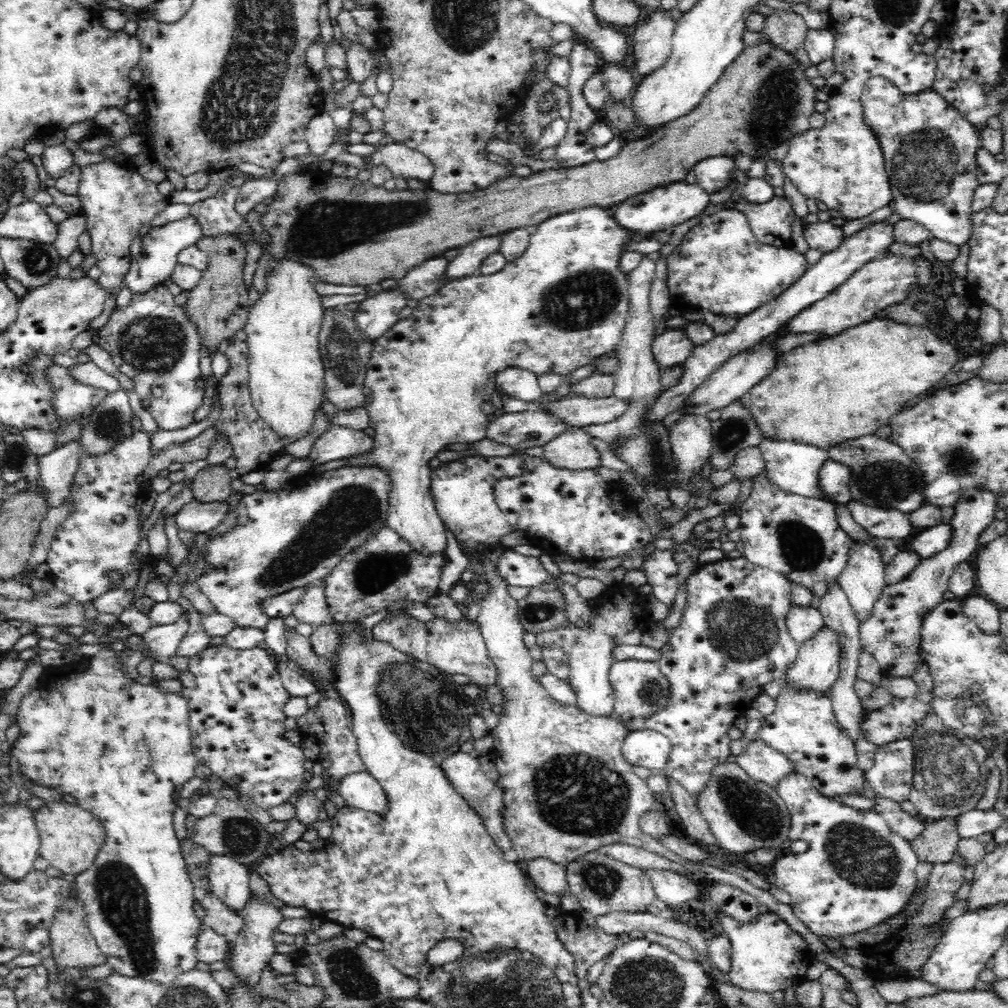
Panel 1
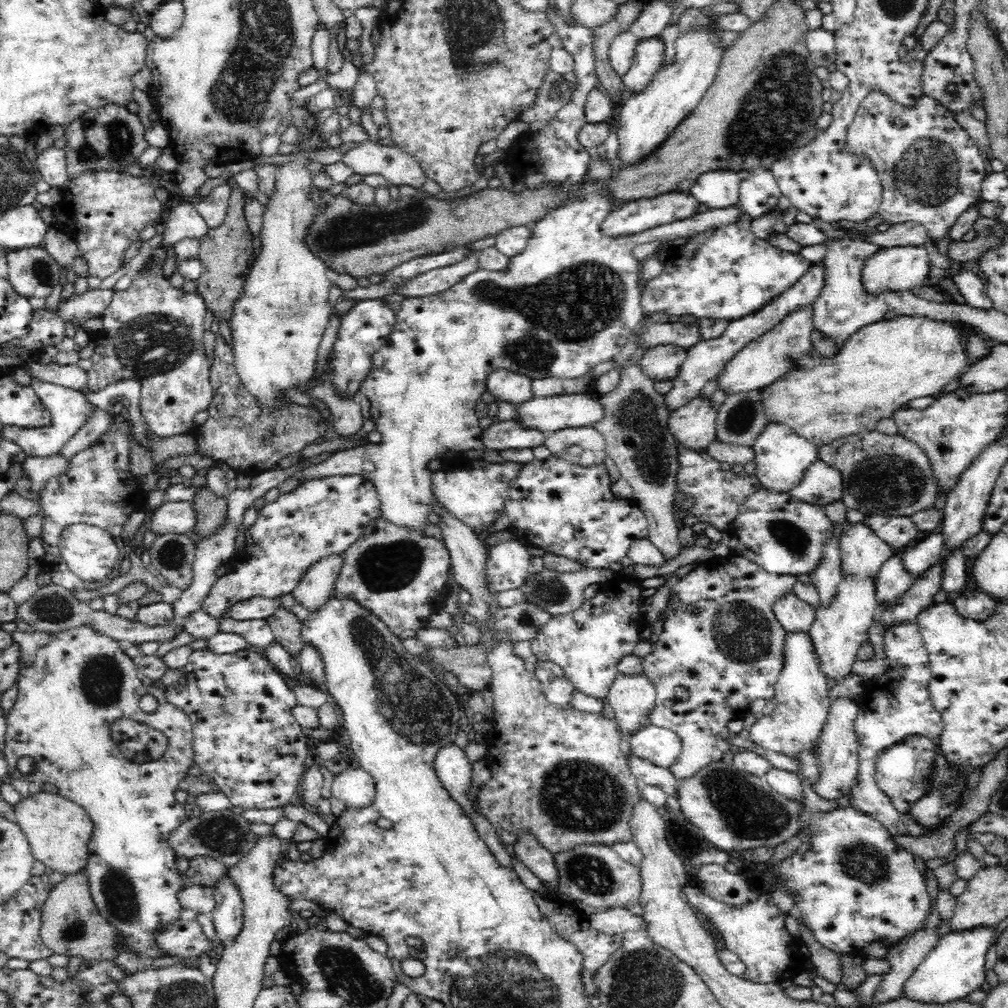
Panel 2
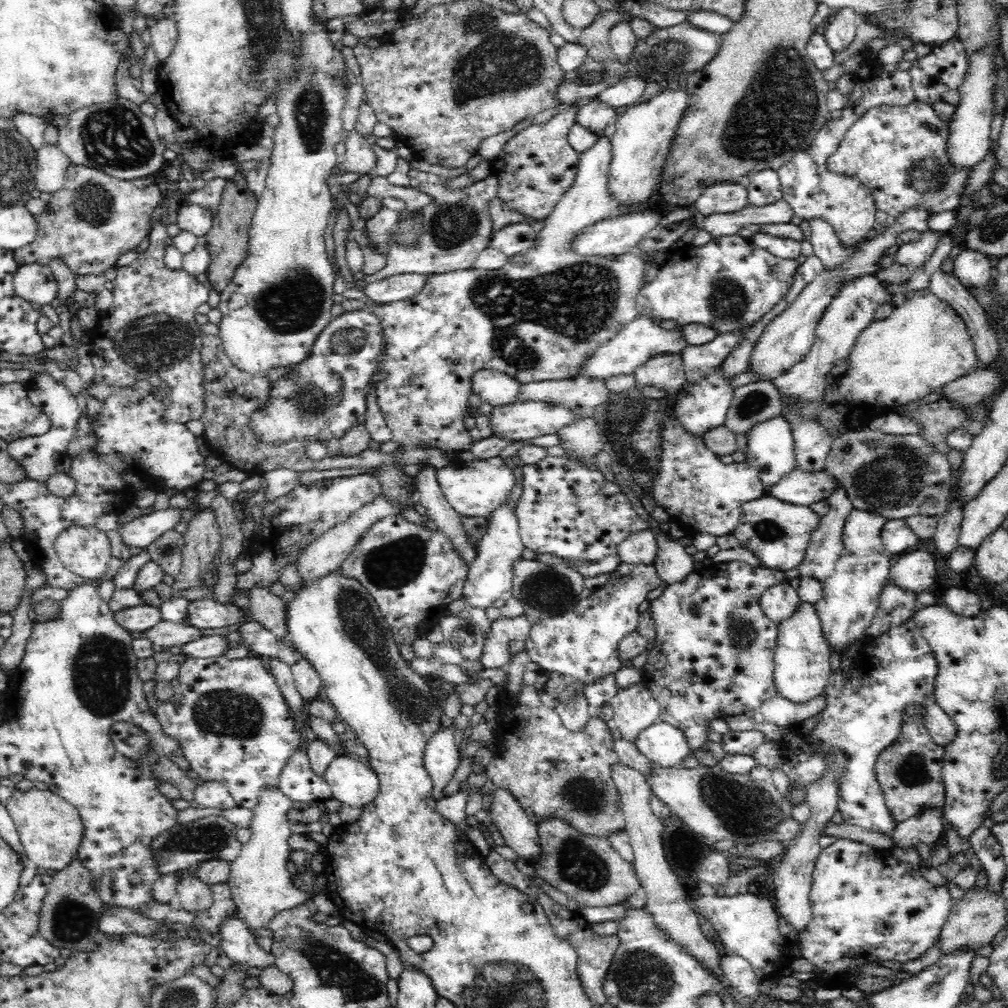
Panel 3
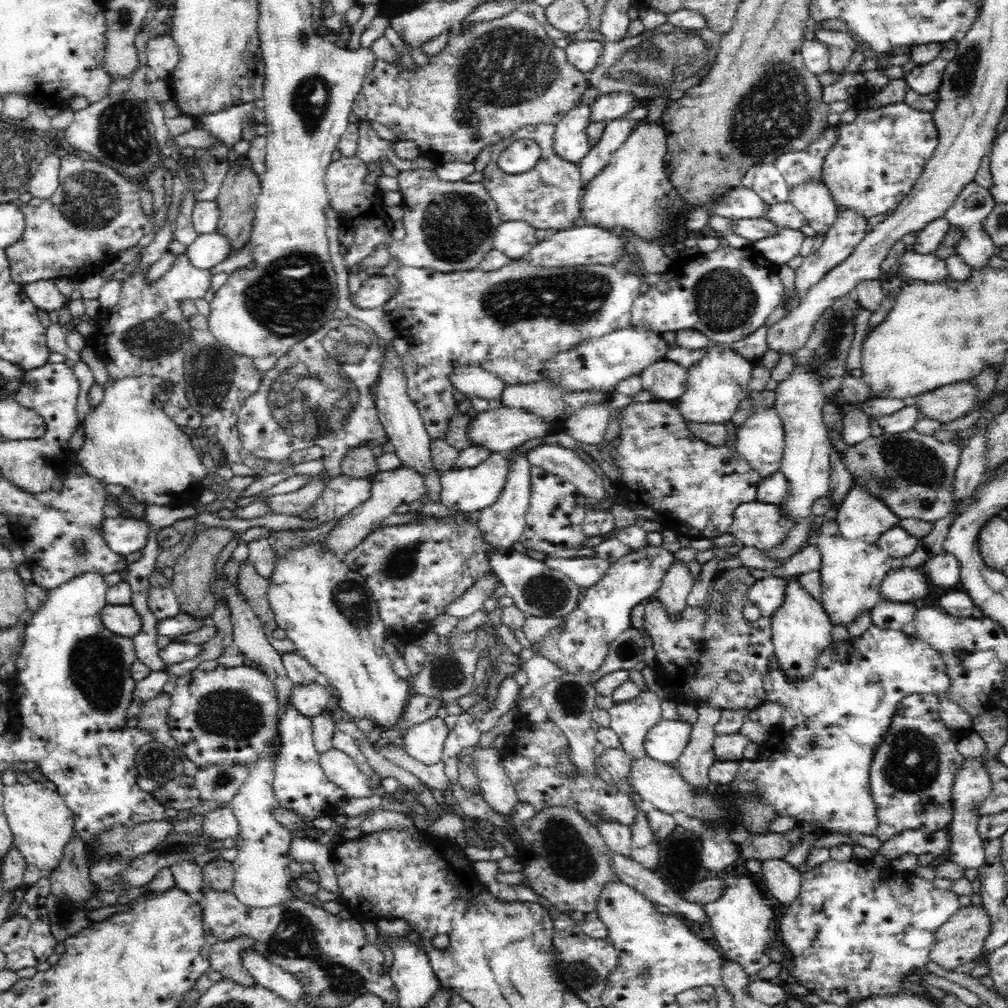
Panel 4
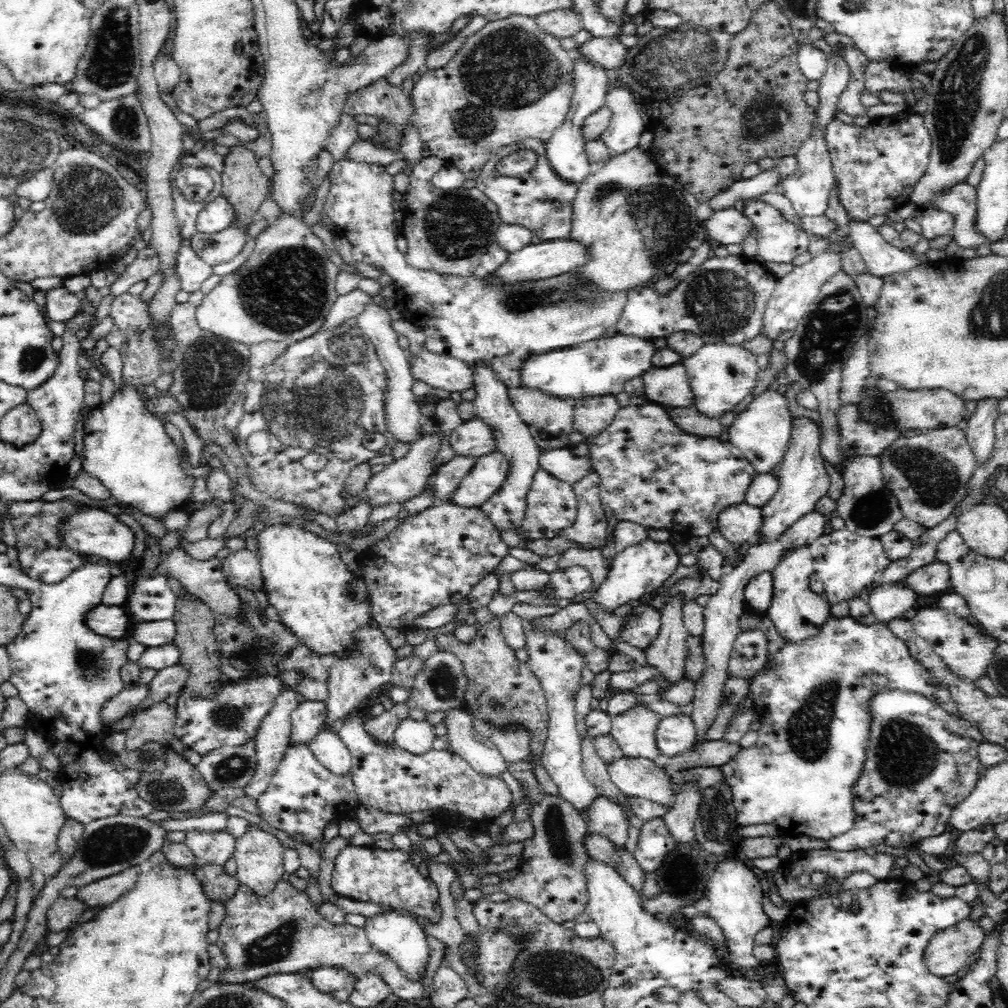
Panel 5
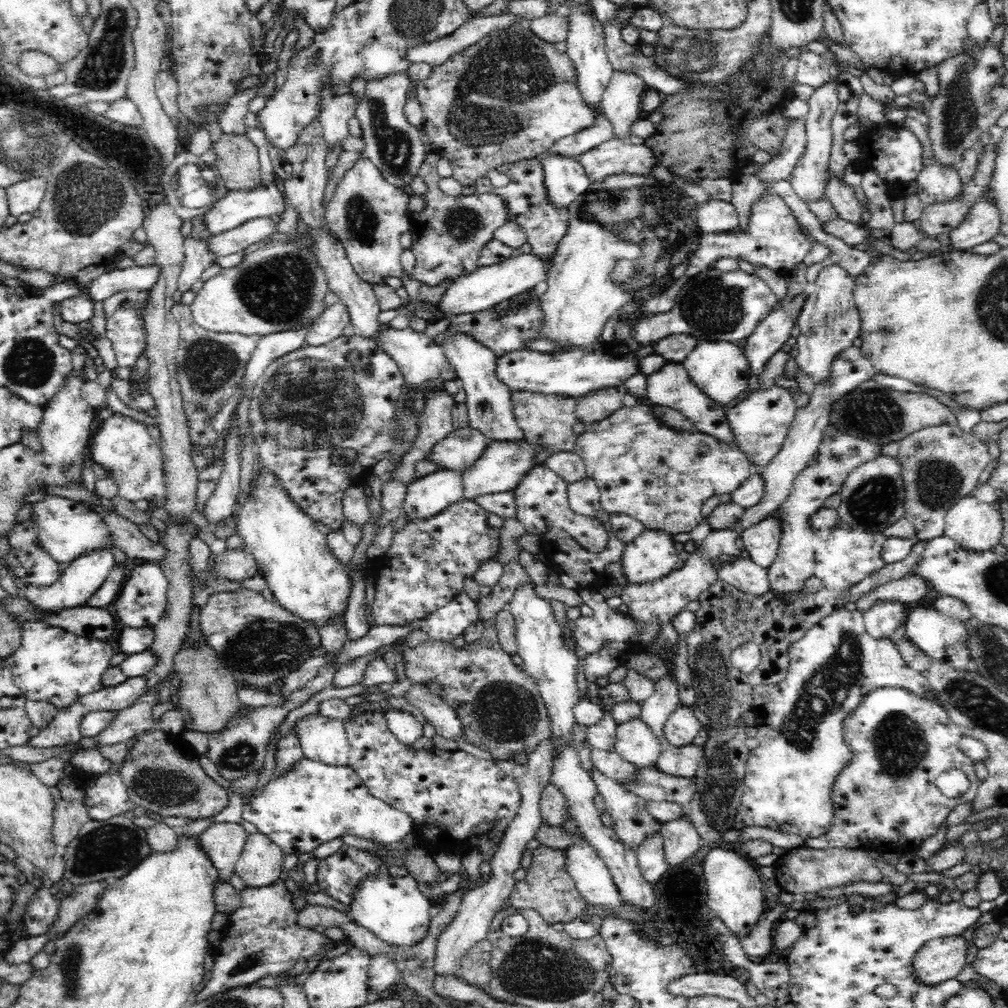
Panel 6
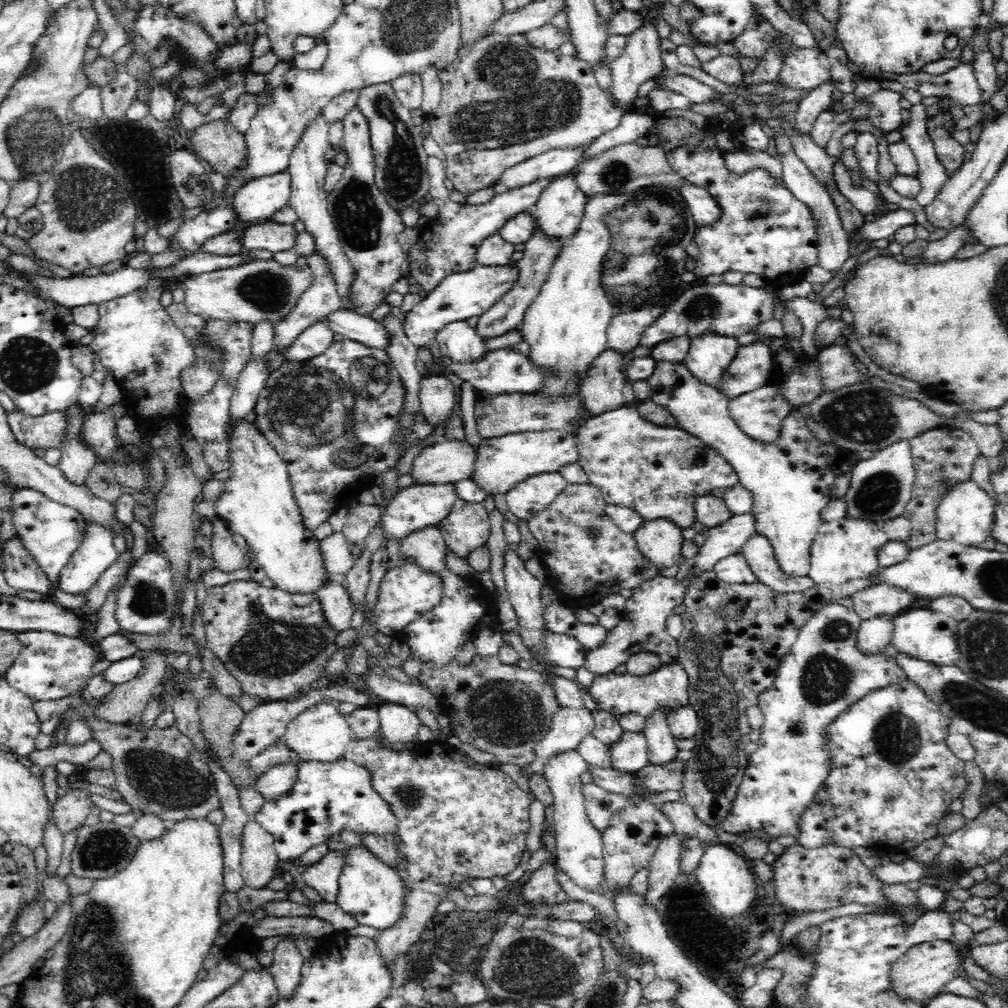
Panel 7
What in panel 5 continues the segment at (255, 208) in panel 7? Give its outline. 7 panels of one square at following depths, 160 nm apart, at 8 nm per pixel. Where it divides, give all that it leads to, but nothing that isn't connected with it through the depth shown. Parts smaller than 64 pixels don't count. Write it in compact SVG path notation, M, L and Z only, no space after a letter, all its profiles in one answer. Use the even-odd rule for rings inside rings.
M221 194L209 201L197 216L197 231L214 234L230 227L233 219L232 205Z

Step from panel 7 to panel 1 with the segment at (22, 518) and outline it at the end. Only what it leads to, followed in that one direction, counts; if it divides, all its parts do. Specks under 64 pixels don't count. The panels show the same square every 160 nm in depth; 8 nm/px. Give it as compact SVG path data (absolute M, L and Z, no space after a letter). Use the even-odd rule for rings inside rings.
M193 498L174 513L175 522L178 530L188 530L192 534L208 533L224 520L228 510L228 501L202 503Z

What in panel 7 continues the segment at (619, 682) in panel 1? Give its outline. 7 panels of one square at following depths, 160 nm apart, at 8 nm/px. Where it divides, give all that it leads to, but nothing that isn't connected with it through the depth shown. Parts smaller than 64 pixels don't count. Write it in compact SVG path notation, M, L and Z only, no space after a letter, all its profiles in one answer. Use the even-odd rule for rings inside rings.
M624 731L609 749L612 768L623 773L636 773L650 764L647 738L642 731Z

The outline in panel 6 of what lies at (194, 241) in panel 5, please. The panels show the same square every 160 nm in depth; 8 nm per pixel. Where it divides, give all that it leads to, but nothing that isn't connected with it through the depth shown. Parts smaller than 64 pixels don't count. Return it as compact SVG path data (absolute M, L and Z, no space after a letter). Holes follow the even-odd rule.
M255 218L244 222L232 230L208 237L208 248L216 257L238 254L244 251L250 244L256 244L259 240L268 238L276 230L276 224L268 218Z

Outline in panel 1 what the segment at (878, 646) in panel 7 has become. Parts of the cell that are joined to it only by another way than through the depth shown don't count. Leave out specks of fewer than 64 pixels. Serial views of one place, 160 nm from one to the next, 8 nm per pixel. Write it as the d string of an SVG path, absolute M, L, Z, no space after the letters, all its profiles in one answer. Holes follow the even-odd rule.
M940 523L923 529L912 542L912 551L918 554L920 560L930 558L938 551L944 550L952 540L952 525Z

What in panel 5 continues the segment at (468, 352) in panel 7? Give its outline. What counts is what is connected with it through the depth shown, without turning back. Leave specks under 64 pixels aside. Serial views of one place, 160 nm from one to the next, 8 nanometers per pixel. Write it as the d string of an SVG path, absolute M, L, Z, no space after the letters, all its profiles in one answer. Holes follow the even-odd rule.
M472 363L470 366L475 373L472 386L476 391L476 399L473 401L475 417L480 417L494 429L496 448L510 463L506 482L490 496L490 500L482 503L481 509L487 514L496 530L500 532L518 530L523 524L528 490L531 488L534 474L539 470L540 447L531 435L528 425L520 419L514 409L508 395L509 387L496 376L494 370L490 369L490 365Z

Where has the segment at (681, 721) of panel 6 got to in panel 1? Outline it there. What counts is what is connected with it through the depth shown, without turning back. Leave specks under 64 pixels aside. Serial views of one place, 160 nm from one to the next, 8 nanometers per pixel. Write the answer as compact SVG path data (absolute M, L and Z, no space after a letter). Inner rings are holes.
M655 730L629 731L622 745L626 762L649 768L652 772L664 772L672 745L667 736Z

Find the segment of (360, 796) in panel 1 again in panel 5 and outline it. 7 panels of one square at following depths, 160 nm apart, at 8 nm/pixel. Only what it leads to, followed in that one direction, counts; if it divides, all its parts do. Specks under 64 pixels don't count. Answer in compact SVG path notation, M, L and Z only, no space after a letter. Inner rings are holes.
M323 730L308 742L310 749L314 756L325 766L327 770L334 774L350 775L352 768L352 755L349 748L340 737L337 735L336 730Z

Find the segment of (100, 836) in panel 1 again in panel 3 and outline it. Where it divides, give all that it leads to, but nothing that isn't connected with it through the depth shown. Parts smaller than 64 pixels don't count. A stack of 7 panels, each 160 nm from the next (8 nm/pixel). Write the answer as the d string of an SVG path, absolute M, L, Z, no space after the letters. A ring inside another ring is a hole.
M35 787L28 791L16 789L5 803L26 858L34 862L36 867L58 871L68 867L77 858L85 829L79 811L73 804L50 789L39 790Z

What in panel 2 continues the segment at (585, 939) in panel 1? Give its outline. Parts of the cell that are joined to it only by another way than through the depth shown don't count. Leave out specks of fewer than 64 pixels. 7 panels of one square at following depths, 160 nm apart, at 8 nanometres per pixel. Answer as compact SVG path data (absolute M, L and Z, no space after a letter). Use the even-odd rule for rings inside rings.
M536 892L536 902L545 916L546 920L553 925L557 933L568 942L573 942L574 946L578 948L578 951L583 955L583 975L582 980L586 989L586 994L594 996L601 996L597 985L594 983L594 974L600 969L608 960L612 954L621 948L623 935L610 936L601 933L599 930L594 929L594 926L590 924L588 916L583 913L581 908L577 908L571 900L568 900L565 896L560 894L547 894L541 895Z

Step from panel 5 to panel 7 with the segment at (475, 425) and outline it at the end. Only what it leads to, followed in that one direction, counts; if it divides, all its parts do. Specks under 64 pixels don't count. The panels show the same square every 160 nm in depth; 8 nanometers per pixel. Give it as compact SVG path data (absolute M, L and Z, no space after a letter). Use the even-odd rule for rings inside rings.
M465 438L428 445L413 460L411 479L414 486L456 484L470 479L477 452Z

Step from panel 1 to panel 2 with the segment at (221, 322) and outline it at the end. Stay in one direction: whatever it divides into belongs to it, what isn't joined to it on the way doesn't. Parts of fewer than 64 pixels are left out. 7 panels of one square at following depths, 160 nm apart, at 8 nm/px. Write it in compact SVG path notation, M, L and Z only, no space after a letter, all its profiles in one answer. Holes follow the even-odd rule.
M240 187L232 189L232 192L230 192L230 204L228 204L228 212L226 212L224 222L218 228L208 229L208 232L200 239L198 258L203 271L196 279L196 293L205 302L207 310L214 314L216 323L219 318L226 320L226 322L232 318L232 314L234 314L234 300L240 298L242 292L244 292L246 268L251 264L251 259L253 258L252 233L248 229L248 223L244 216L245 200L243 200L242 195L244 195L244 191Z

